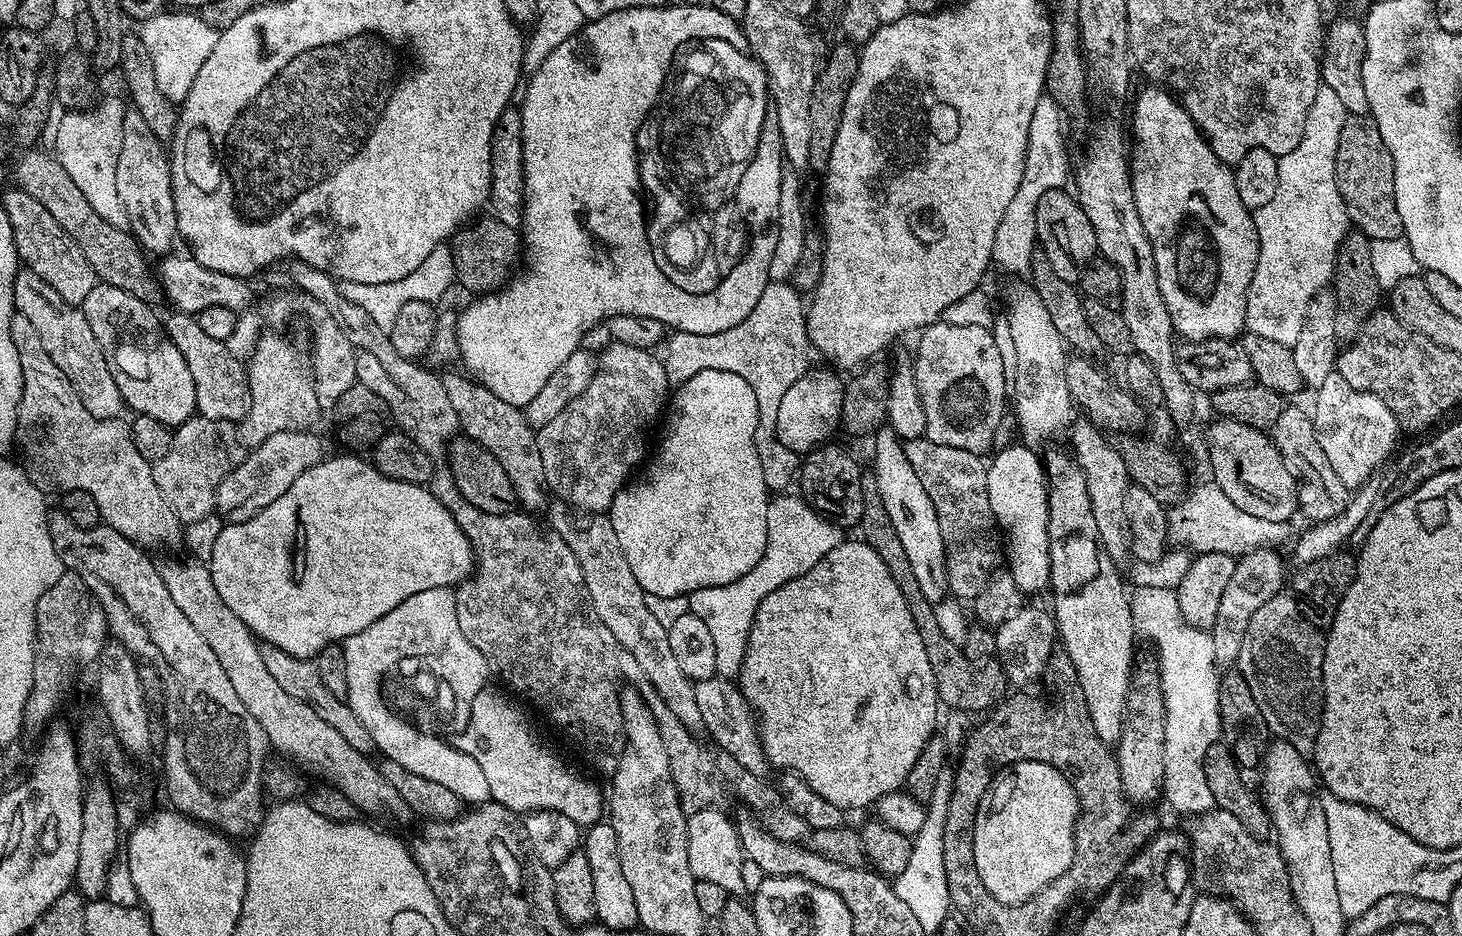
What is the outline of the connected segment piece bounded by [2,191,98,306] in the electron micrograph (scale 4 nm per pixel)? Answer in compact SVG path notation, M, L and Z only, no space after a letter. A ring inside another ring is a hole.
M12 191L2 198L2 207L10 218L10 226L14 230L16 249L20 255L21 265L27 271L38 274L42 282L54 286L54 290L67 304L83 305L86 294L98 279L90 263L79 249L78 242L62 230L62 226L54 220L50 211L37 198L22 191Z

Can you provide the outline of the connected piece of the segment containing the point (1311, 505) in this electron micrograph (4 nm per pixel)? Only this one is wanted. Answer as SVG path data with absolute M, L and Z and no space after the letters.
M1284 406L1278 414L1276 424L1270 429L1270 435L1276 443L1276 449L1282 454L1286 466L1291 468L1293 473L1298 474L1302 481L1298 488L1299 511L1305 512L1312 522L1329 520L1342 514L1350 499L1350 489L1342 486L1338 474L1334 474L1330 461L1326 459L1326 453L1322 451L1322 446L1318 442L1318 434L1311 415L1307 411L1304 413L1300 408Z

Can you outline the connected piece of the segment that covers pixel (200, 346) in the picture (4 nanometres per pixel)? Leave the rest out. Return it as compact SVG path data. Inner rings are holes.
M172 310L168 320L163 321L165 332L182 350L182 358L186 358L186 366L190 366L190 378L194 378L194 394L196 395L196 412L206 418L215 420L231 420L239 422L250 410L248 405L248 369L246 364L236 364L236 352L248 344L248 332L244 332L244 340L240 344L232 344L232 348L224 348L224 340L209 338L196 324L195 315L188 315L179 310Z

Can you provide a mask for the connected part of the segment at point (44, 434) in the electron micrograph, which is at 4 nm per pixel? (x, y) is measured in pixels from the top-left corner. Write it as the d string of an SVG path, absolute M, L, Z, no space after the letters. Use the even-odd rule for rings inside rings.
M13 315L10 338L14 338L14 346L18 346L24 379L14 444L18 452L20 448L19 459L30 482L41 490L53 484L61 493L75 488L86 490L86 494L98 502L101 521L145 550L153 550L159 544L179 545L182 525L178 514L174 514L170 502L166 502L162 490L158 490L158 482L152 477L152 464L139 453L129 425L123 424L120 418L94 418L94 414L82 406L62 370L58 370L50 354L46 354L38 330L34 330L27 318Z

